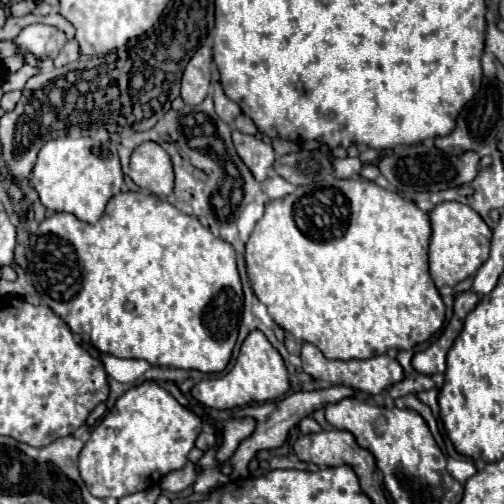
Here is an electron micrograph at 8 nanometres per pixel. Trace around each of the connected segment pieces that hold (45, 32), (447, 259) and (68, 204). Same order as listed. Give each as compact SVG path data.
M31 24L25 26L21 30L21 34L17 36L15 44L21 50L29 50L35 54L37 60L47 60L47 58L57 58L57 38L59 38L59 50L65 44L65 34L55 26L47 26L47 24Z
M441 202L431 210L431 244L429 244L429 272L437 288L455 286L465 278L471 278L477 268L489 256L491 230L483 218L469 206L459 202Z
M57 138L49 140L33 166L31 184L39 192L45 208L53 212L69 212L79 220L95 224L109 198L121 192L123 172L119 164L119 154L111 144L101 144L93 138Z

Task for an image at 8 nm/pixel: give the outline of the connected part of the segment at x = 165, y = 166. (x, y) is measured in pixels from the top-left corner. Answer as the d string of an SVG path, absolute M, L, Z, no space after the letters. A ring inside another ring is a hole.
M157 142L139 144L130 158L129 178L155 196L169 196L173 192L173 168L169 154Z

